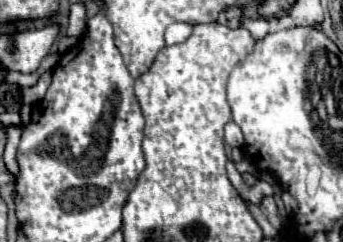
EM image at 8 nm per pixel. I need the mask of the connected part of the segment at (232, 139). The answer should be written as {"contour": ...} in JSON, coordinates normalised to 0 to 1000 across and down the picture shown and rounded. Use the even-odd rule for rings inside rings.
{"contour":[[[662,504],[662,521],[656,521],[656,587],[673,612],[703,612],[708,603],[708,554],[703,554],[703,537],[697,537],[697,521],[685,504]]]}

